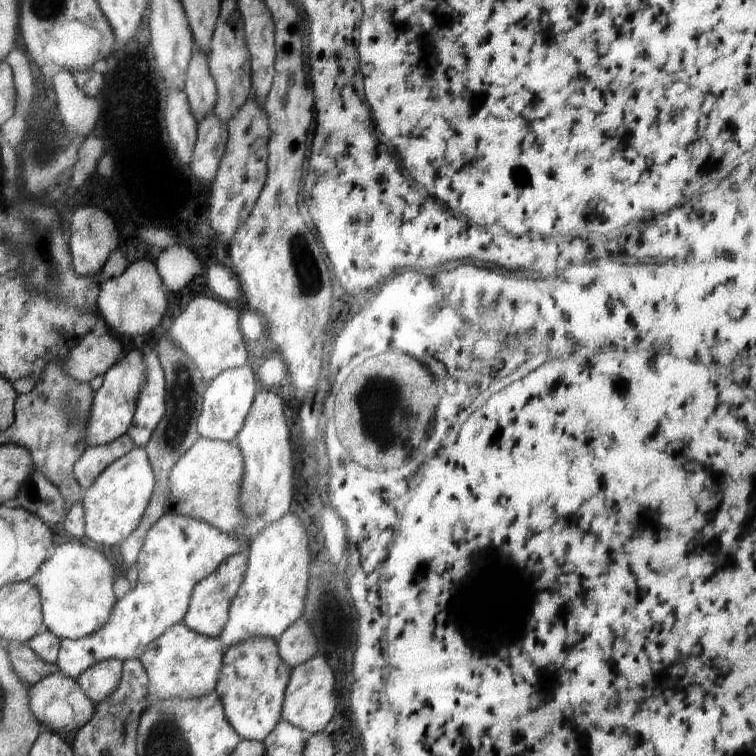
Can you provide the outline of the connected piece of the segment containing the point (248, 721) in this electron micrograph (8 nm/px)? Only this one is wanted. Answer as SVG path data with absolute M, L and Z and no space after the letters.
M251 638L224 652L215 692L228 724L241 740L263 742L282 720L284 694L291 670L278 656L276 640Z

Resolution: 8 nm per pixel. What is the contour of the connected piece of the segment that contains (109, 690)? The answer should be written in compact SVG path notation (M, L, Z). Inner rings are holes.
M116 659L100 662L86 670L76 682L84 695L88 696L88 700L97 705L116 691L122 666L123 662Z

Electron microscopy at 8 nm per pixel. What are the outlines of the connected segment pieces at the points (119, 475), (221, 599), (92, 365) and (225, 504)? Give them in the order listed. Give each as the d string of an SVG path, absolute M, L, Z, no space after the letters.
M135 445L124 456L109 464L96 482L82 493L86 541L112 548L120 546L140 524L154 486L154 471L145 447Z
M246 552L234 554L227 560L224 560L216 568L216 571L212 572L211 576L196 584L188 604L188 611L183 619L183 624L189 630L206 637L218 639L224 624L226 624L226 620L228 620L228 608L230 608L230 604L244 579L247 561L248 555Z
M102 317L95 320L95 328L83 336L70 351L68 370L82 381L90 382L103 375L126 353L122 336L113 331Z
M199 437L169 472L169 494L164 504L164 515L175 514L188 520L200 520L218 532L231 534L246 523L239 504L244 473L243 456L235 442Z

